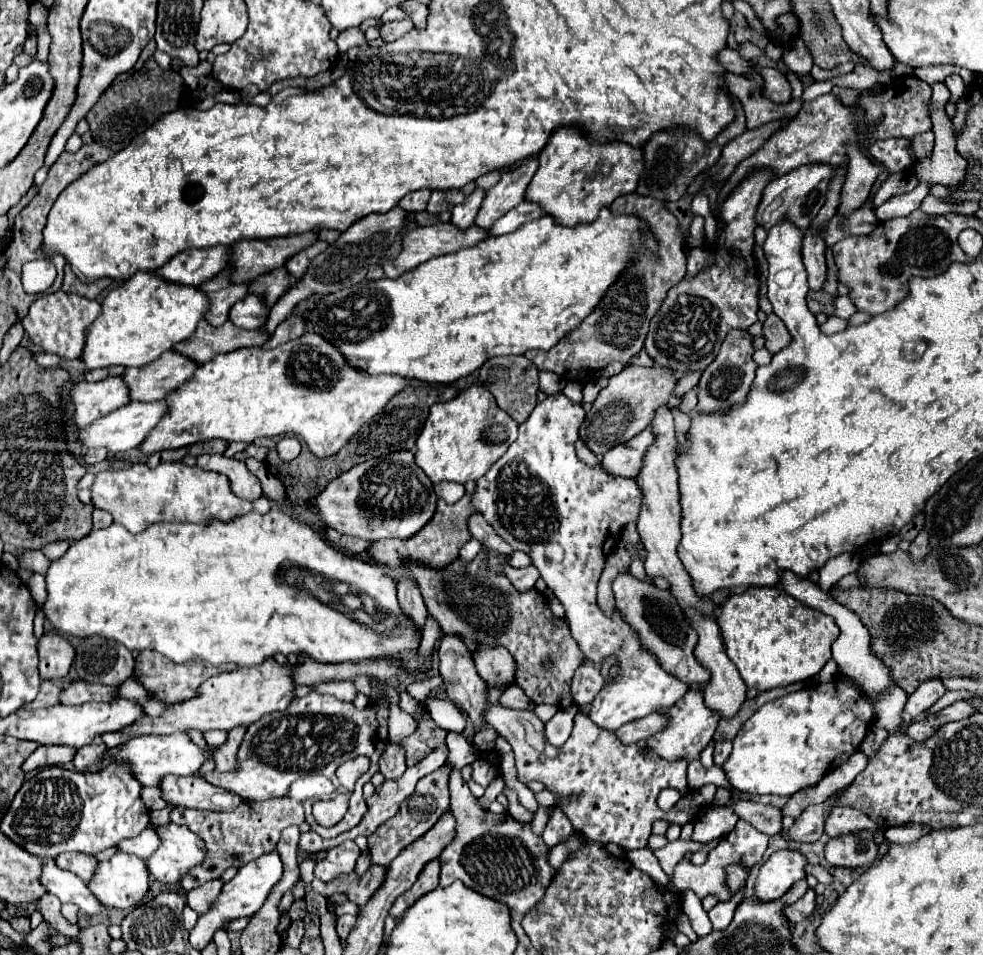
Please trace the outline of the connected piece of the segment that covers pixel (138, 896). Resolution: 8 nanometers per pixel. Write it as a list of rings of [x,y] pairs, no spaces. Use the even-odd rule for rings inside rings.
[[[116,853],[110,861],[102,861],[96,869],[96,875],[88,883],[94,889],[94,895],[112,909],[134,909],[150,891],[150,871],[144,859],[130,853]]]

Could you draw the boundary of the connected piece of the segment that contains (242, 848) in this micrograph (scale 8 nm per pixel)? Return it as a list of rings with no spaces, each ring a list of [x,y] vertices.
[[[312,773],[294,781],[290,787],[290,797],[280,797],[274,801],[244,801],[238,809],[230,813],[212,813],[212,811],[196,811],[196,809],[186,809],[186,807],[176,807],[170,813],[170,819],[176,825],[186,825],[190,831],[194,831],[198,837],[206,841],[206,861],[202,867],[194,869],[194,873],[188,873],[182,879],[182,887],[186,891],[218,879],[226,869],[230,867],[242,867],[254,859],[258,859],[262,853],[268,853],[270,849],[276,847],[280,833],[290,827],[290,825],[302,825],[304,823],[304,809],[302,801],[304,799],[322,799],[328,797],[335,790],[334,785],[323,775]]]

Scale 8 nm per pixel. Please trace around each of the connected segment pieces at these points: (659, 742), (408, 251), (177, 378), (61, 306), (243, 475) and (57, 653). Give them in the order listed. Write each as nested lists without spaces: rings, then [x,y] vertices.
[[[690,689],[690,693],[686,693],[684,701],[678,701],[678,705],[674,705],[674,709],[666,709],[666,715],[670,717],[670,725],[668,729],[656,733],[654,737],[650,737],[646,743],[648,747],[660,755],[666,761],[696,761],[700,759],[700,753],[708,747],[708,743],[714,739],[714,731],[718,725],[718,715],[712,713],[704,701],[698,689]]]
[[[436,223],[436,225],[430,225],[430,227],[416,227],[414,231],[406,233],[398,259],[394,259],[394,261],[384,261],[382,259],[382,267],[384,267],[386,277],[396,279],[396,277],[402,277],[404,273],[416,269],[422,261],[426,261],[430,257],[454,253],[454,251],[460,251],[464,247],[474,247],[476,243],[480,243],[486,237],[488,237],[488,229],[482,229],[478,225],[470,225],[468,229],[460,229],[460,227],[450,225],[450,223]]]
[[[166,351],[158,361],[142,369],[126,369],[122,377],[130,385],[132,401],[156,401],[188,383],[196,369],[198,363],[188,355]]]
[[[56,291],[36,299],[30,305],[28,315],[22,319],[24,331],[30,339],[46,353],[56,353],[64,359],[82,359],[84,345],[86,345],[86,329],[96,321],[102,313],[100,301],[90,301],[78,295],[68,295],[64,291]]]
[[[200,455],[196,459],[196,465],[206,469],[206,471],[218,471],[230,477],[232,489],[238,497],[254,501],[262,495],[262,487],[258,477],[254,477],[244,461],[232,459],[232,457],[224,457],[224,455]]]
[[[44,633],[38,643],[39,674],[42,679],[64,679],[76,657],[74,647],[58,633]]]

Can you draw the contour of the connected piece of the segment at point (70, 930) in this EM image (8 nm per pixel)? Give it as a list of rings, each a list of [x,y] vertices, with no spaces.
[[[46,893],[46,895],[40,897],[36,903],[38,903],[38,909],[40,909],[42,915],[44,915],[44,921],[46,921],[52,929],[56,929],[58,933],[62,933],[62,935],[66,935],[66,937],[72,937],[72,939],[76,939],[76,937],[80,935],[80,927],[78,927],[78,925],[70,925],[70,923],[62,917],[62,913],[60,913],[60,901],[58,901],[54,895]]]

